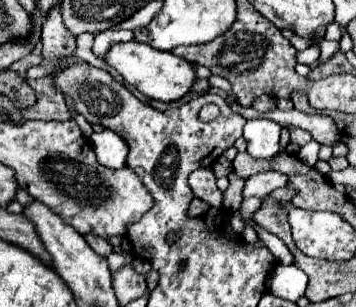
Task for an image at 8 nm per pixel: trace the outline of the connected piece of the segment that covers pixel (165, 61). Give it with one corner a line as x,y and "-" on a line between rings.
130,40
130,42
118,42
112,44
110,50
102,56
102,60
116,70
126,84
130,84
134,90
138,90
140,94
152,98
152,100
160,100
160,102
172,102
182,98
186,92
190,92
196,74
190,66
188,60
174,56
172,52
162,52
156,50
144,42
138,40

